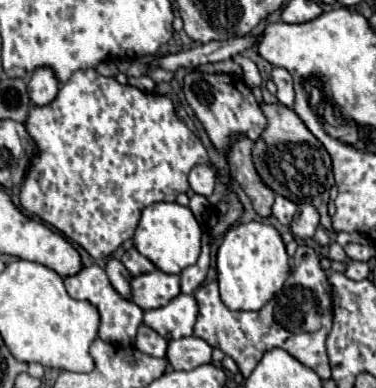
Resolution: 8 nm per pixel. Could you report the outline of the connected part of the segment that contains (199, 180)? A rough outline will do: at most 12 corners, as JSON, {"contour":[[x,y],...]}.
{"contour":[[209,165],[189,173],[197,195],[209,197],[215,189],[215,173]]}

